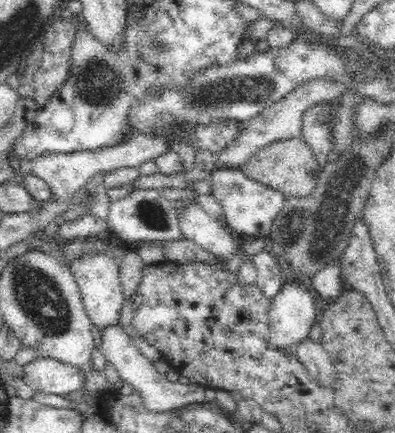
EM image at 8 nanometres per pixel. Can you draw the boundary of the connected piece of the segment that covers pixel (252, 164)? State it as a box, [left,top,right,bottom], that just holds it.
[238,135,321,198]

